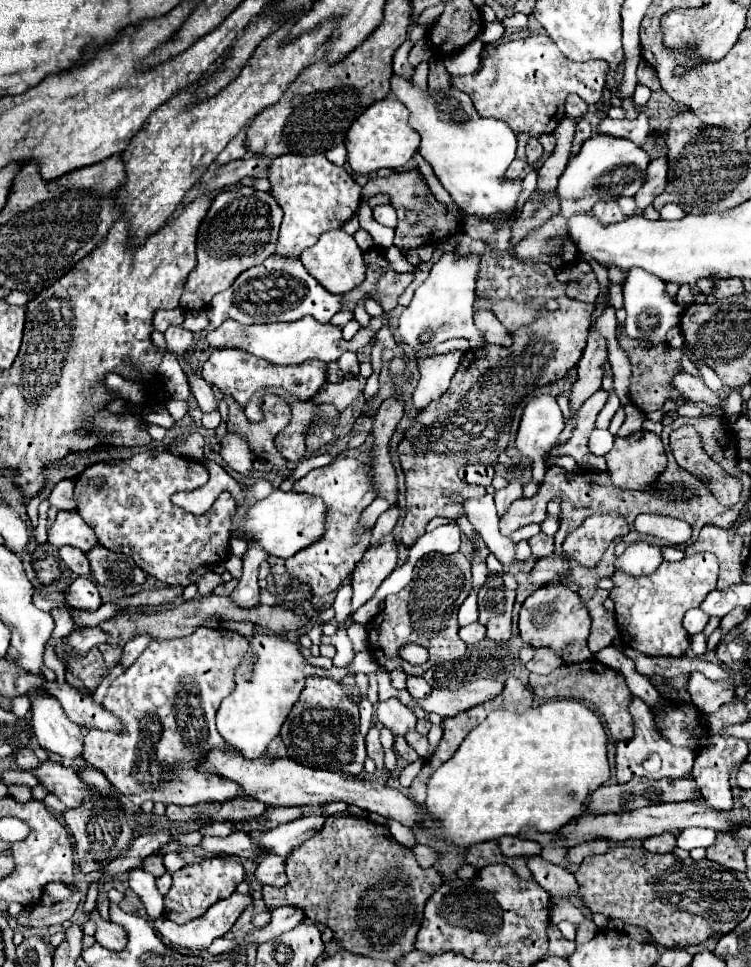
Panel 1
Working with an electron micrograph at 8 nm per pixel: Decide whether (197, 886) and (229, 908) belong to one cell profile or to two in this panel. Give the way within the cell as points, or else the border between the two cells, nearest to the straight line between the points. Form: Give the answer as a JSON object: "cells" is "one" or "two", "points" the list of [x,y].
{"cells":"two","points":[[163,916],[175,922],[175,924],[186,924],[205,914],[213,904],[229,898],[233,892],[236,892]]}

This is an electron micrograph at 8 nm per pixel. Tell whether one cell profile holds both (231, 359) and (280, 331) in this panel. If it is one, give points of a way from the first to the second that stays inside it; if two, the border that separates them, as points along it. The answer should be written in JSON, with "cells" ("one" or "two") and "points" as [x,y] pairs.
{"cells":"two","points":[[212,349],[242,350],[252,354],[254,357],[262,358],[262,361],[270,362],[270,365],[296,366],[310,359],[322,360],[326,363]]}

